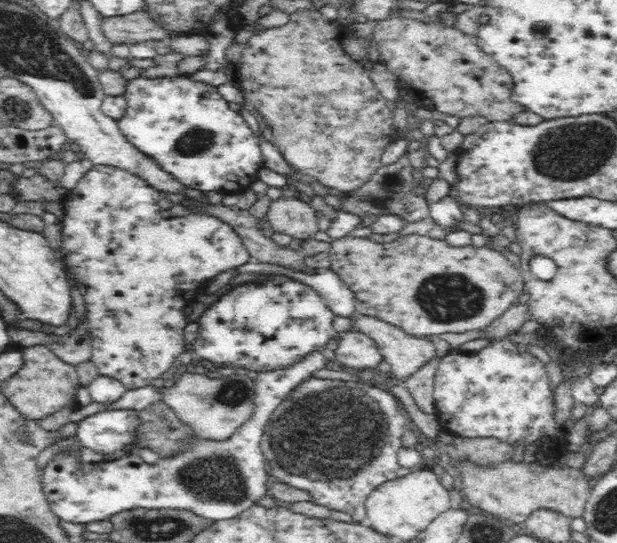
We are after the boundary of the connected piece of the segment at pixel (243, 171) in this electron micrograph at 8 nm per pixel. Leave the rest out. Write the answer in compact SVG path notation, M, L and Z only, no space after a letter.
M164 76L164 78L136 78L126 84L124 96L128 100L128 110L118 120L118 126L134 148L142 154L154 158L178 178L180 184L200 192L218 192L218 194L240 194L250 188L252 182L258 182L260 168L264 166L260 138L248 128L240 112L230 110L230 102L226 102L216 86L208 86L198 80L190 80L188 76Z

